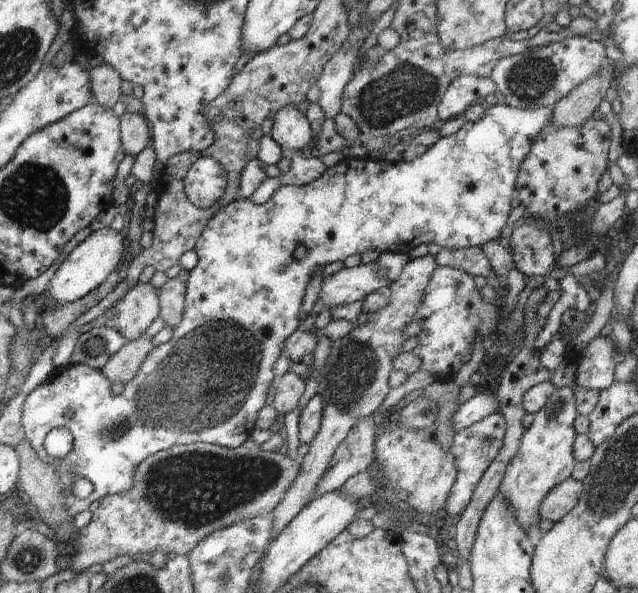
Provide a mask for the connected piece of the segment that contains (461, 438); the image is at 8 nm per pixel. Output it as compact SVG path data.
M494 413L459 431L453 437L449 452L453 456L457 476L443 507L446 516L455 518L463 514L472 499L474 488L480 483L484 472L505 444L506 426L505 417Z

